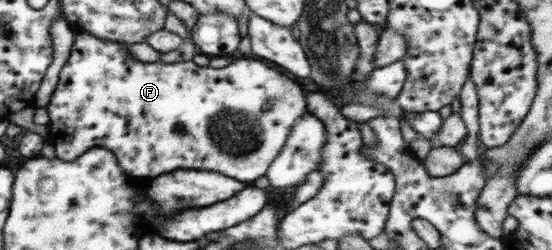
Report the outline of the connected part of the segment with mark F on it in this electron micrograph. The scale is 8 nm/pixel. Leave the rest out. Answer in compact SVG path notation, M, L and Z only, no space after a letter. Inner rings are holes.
M76 33L75 40L70 52L70 57L66 60L59 75L59 82L45 108L49 113L49 143L54 145L56 158L74 161L85 153L85 151L104 148L112 151L118 159L119 166L132 177L154 177L154 175L165 174L168 172L182 171L182 169L204 169L204 171L218 171L226 177L232 177L240 182L253 183L259 177L267 174L267 169L276 159L276 156L284 148L286 139L295 121L300 119L307 112L307 101L305 92L302 87L288 79L286 75L266 67L260 61L254 59L240 59L234 61L222 68L212 68L211 66L198 66L195 62L177 62L177 63L144 63L131 54L127 49L128 43L118 43L109 39L100 39L99 36L90 35L89 33ZM267 103L271 106L265 110L263 107Z

